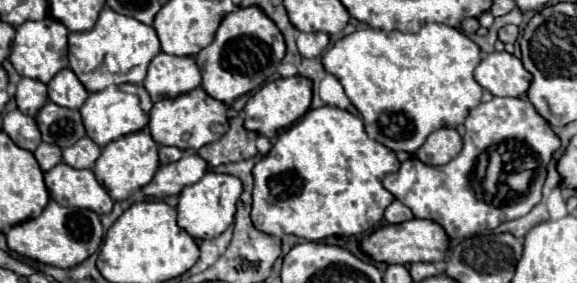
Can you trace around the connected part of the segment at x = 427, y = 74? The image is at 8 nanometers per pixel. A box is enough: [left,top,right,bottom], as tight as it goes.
[321,23,481,153]

